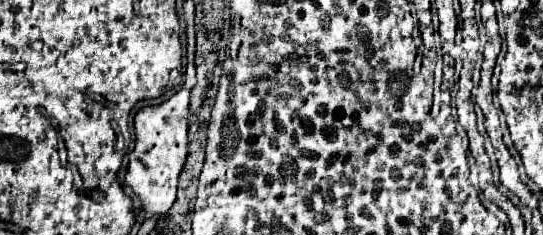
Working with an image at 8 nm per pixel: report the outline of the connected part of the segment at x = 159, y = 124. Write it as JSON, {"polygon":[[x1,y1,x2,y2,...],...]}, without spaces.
{"polygon":[[192,62,186,66,186,80,184,88,168,98,166,102,158,106,148,106,138,110,134,116,134,132,136,132,136,148,130,152,130,164,128,172,124,176,126,186,132,188,132,192,138,196,142,210,150,214,166,214,168,208,176,200,176,186,178,186,178,174,186,160,186,144,188,144,188,100,190,90,196,84,196,72]]}

